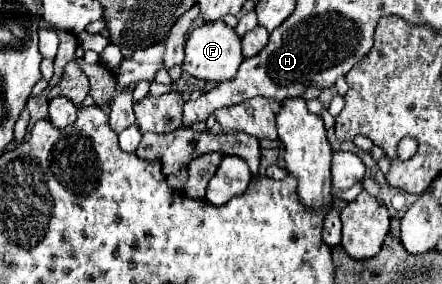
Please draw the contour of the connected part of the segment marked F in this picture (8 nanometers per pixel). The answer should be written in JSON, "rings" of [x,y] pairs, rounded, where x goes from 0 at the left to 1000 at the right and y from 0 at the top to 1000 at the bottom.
{"rings":[[[502,70],[471,77],[471,85],[439,99],[434,120],[421,134],[416,183],[421,183],[421,204],[412,218],[412,246],[439,275],[457,275],[471,289],[507,289],[507,282],[529,275],[538,254],[538,232],[552,211],[548,169],[543,169],[543,134]]]}

